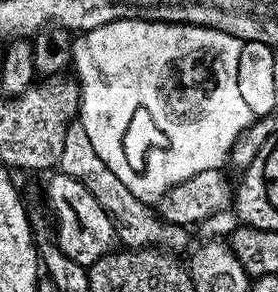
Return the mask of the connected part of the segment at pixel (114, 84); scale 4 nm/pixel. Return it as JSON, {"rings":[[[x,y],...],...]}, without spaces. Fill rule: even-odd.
{"rings":[[[113,20],[98,28],[92,28],[89,32],[78,35],[72,41],[72,71],[77,71],[81,79],[81,116],[79,123],[87,130],[89,137],[94,140],[95,152],[139,198],[146,202],[160,201],[169,189],[183,182],[181,176],[181,136],[189,140],[189,136],[197,136],[197,140],[209,140],[209,148],[201,152],[205,160],[213,168],[220,169],[228,161],[229,152],[233,143],[255,117],[252,110],[243,102],[243,94],[239,94],[239,82],[237,76],[225,76],[225,80],[217,80],[213,76],[213,96],[209,96],[209,52],[238,52],[239,41],[226,32],[220,32],[214,28],[202,28],[199,24],[162,24],[160,20]],[[119,76],[125,80],[121,84],[127,84],[127,88],[121,86],[119,92]],[[135,102],[153,104],[151,112],[155,116],[155,124],[147,122],[147,132],[137,132],[133,124],[133,132],[129,132],[129,124]],[[117,136],[125,140],[133,140],[133,148],[121,148],[117,152]],[[109,140],[113,140],[113,148],[109,148]]]}

